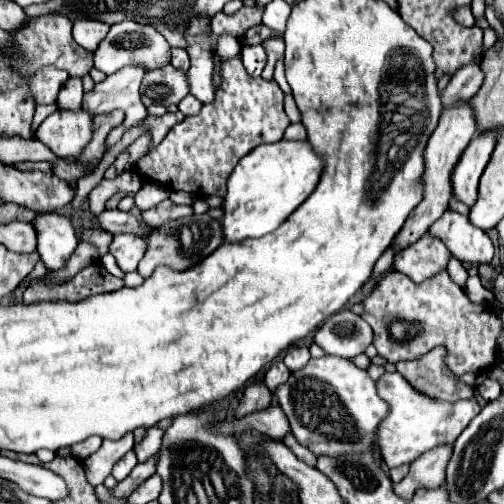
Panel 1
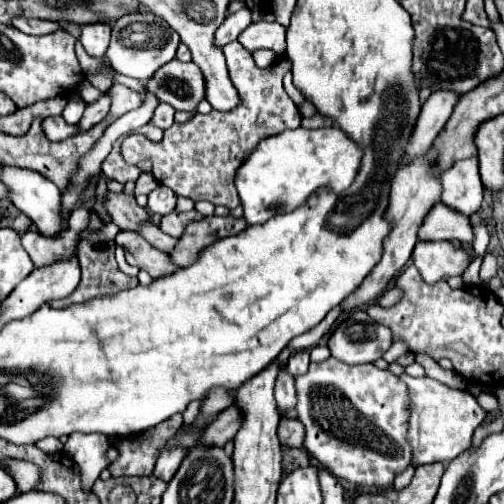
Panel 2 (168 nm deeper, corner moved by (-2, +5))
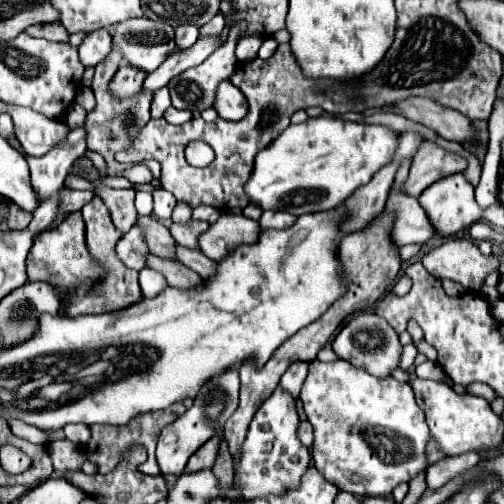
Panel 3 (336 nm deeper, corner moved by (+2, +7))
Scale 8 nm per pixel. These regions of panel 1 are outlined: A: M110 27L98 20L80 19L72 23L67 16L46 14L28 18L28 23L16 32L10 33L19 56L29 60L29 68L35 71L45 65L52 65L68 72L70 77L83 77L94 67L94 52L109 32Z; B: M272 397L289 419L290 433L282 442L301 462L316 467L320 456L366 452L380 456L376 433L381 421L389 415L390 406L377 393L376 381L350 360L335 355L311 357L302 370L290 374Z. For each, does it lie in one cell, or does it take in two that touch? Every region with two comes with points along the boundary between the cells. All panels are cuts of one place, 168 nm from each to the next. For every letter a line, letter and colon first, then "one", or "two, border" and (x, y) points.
A: two, border (73, 23), (71, 27), (72, 38), (81, 47), (93, 53)
B: two, border (291, 432), (302, 445), (317, 457)

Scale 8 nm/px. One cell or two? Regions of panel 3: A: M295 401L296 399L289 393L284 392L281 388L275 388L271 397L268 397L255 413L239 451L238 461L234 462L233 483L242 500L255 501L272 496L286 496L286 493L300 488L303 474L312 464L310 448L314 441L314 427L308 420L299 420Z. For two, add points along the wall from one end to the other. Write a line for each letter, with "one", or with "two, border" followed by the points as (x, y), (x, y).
A: two, border (300, 421), (297, 428), (297, 437), (302, 444), (309, 448)

